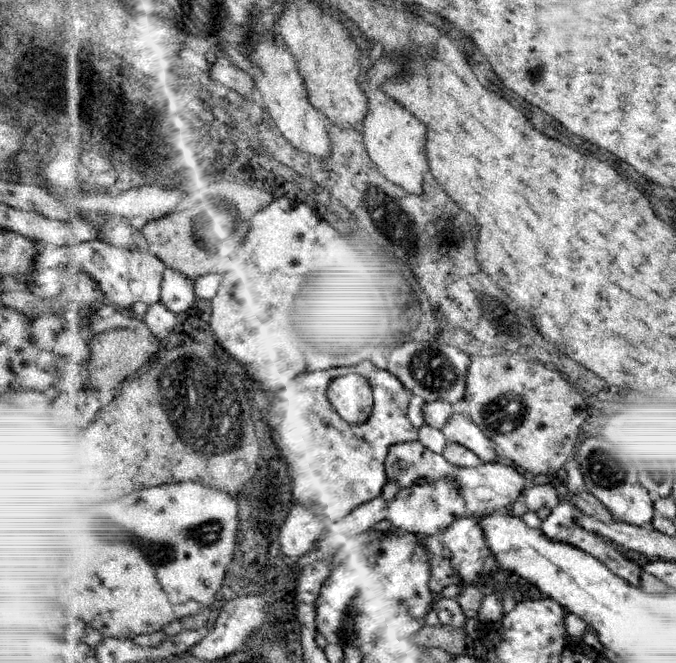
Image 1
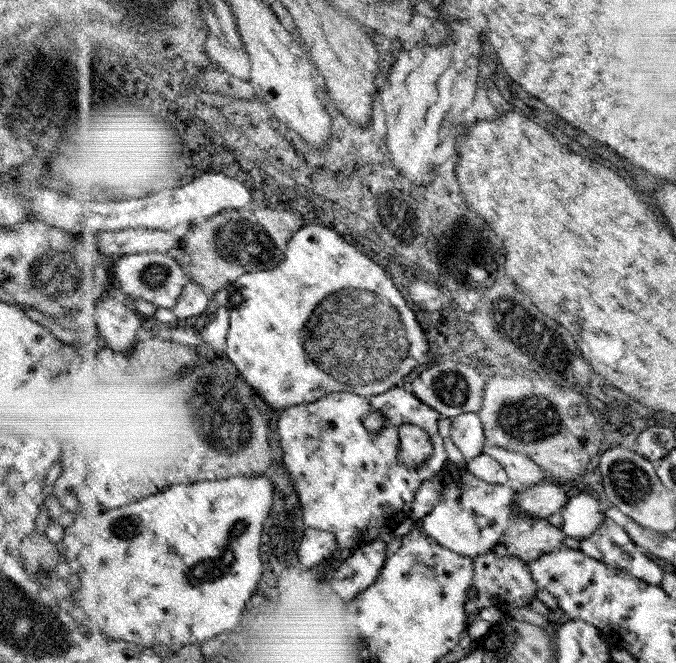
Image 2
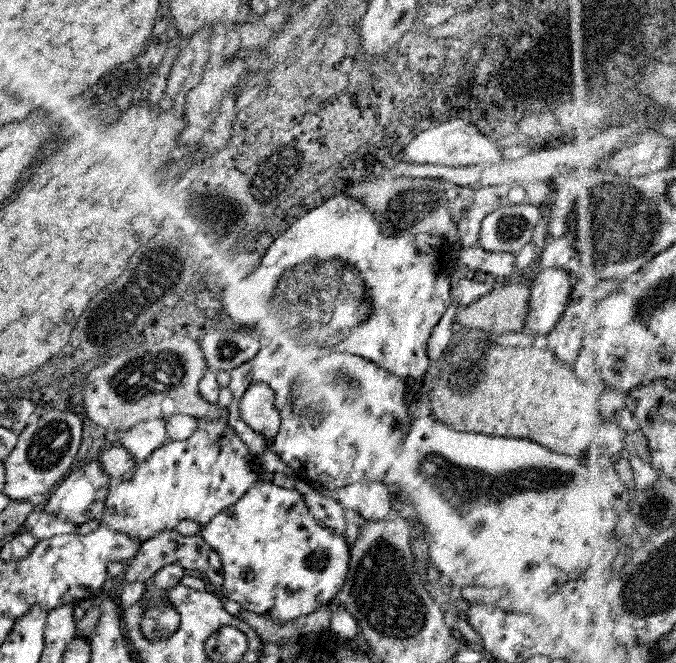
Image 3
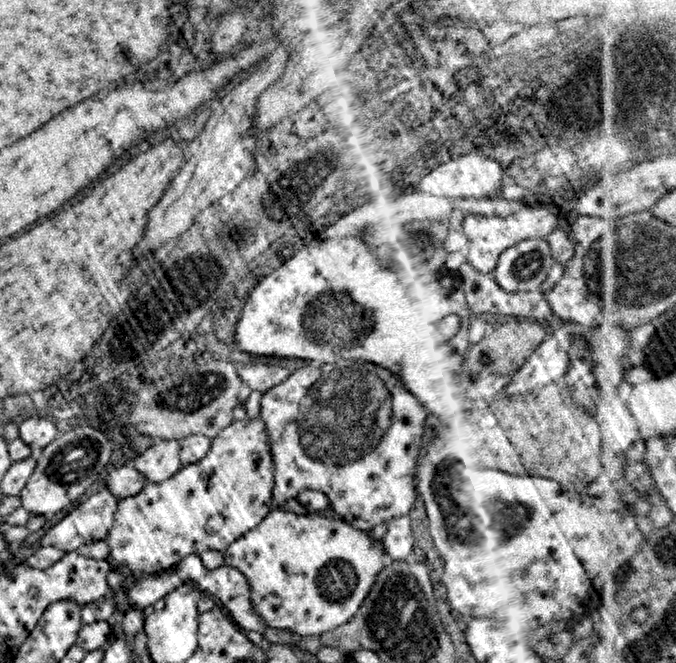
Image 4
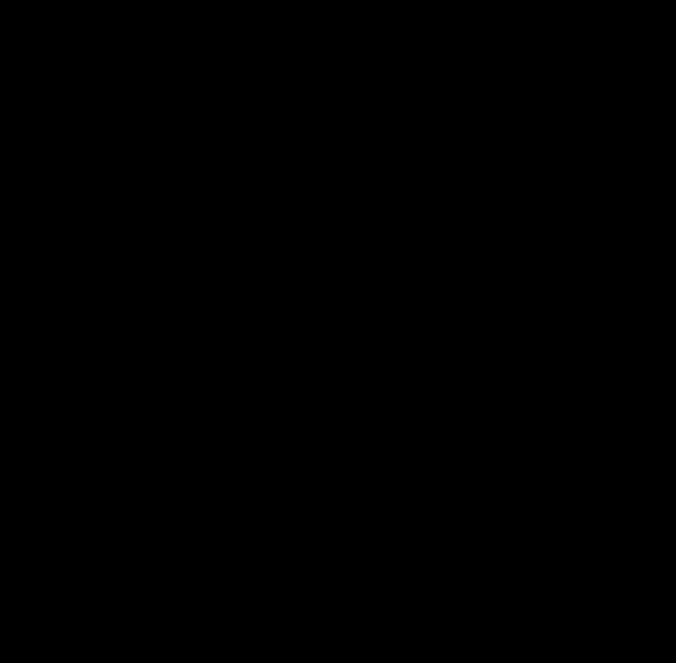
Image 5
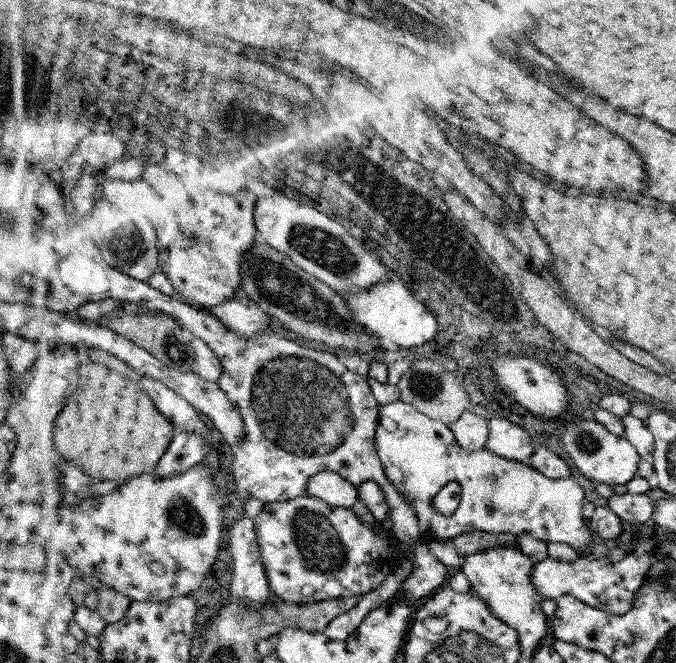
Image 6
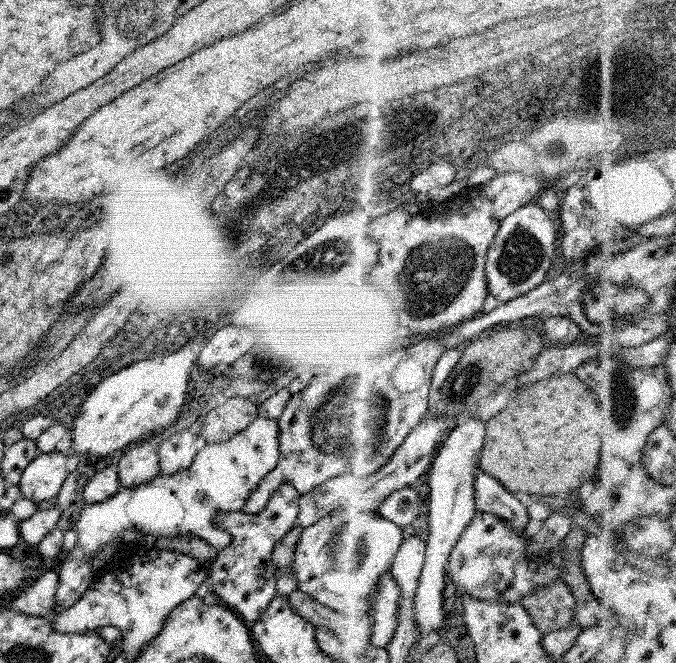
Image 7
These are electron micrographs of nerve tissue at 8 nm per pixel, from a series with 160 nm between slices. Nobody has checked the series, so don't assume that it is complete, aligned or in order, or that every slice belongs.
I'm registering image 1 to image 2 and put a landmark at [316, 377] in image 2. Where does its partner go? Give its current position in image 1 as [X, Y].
[289, 356]

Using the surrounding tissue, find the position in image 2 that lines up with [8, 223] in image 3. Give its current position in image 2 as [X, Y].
[654, 252]

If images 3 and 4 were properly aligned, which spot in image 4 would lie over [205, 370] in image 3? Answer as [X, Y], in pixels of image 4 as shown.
[229, 393]

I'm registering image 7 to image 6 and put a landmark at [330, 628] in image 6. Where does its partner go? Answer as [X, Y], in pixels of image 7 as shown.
[334, 638]

